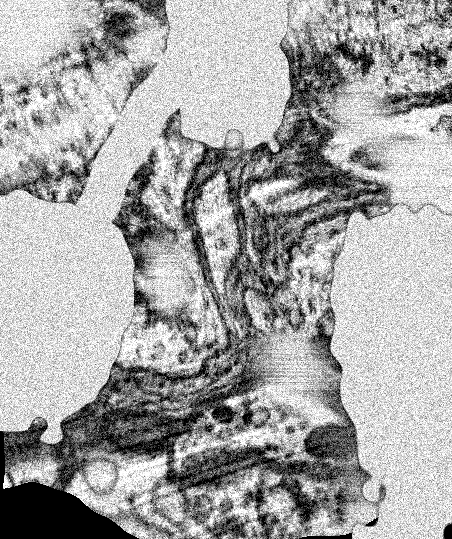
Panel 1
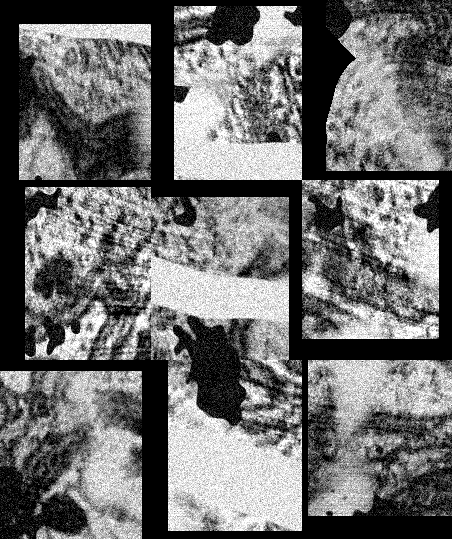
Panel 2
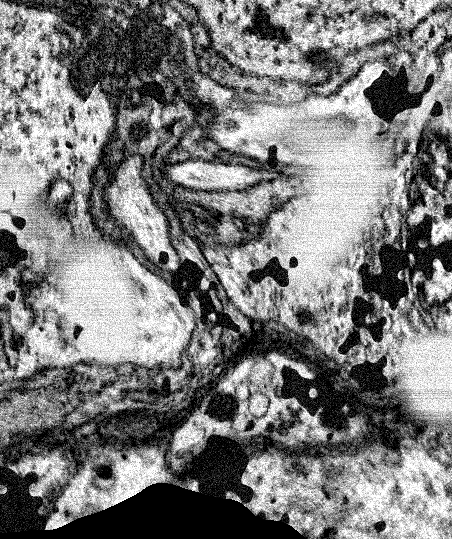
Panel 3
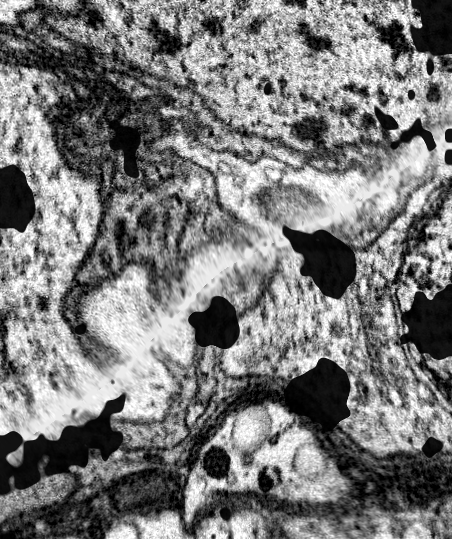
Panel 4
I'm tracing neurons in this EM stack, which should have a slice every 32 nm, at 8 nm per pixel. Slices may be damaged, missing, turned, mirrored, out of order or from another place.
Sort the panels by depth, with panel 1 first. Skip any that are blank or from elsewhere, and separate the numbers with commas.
1, 3, 4, 2

